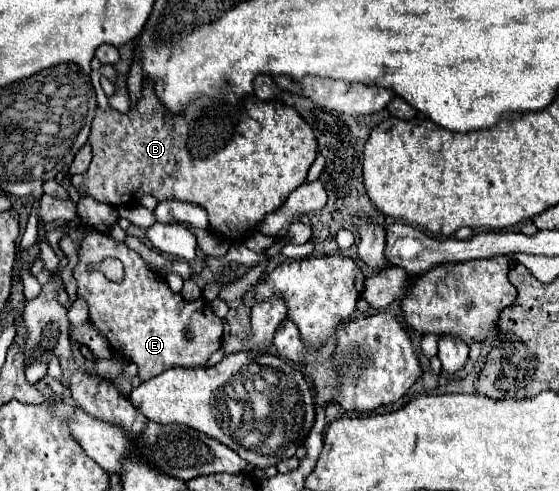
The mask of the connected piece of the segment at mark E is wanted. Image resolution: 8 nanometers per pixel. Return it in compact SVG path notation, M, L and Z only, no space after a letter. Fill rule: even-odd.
M92 232L82 238L80 246L80 264L74 268L74 278L78 282L78 296L82 296L90 306L90 322L108 338L116 354L124 356L126 360L138 364L138 376L140 380L150 380L158 374L162 374L168 368L174 366L204 366L208 358L222 346L222 320L212 312L210 302L204 298L198 298L194 302L184 302L180 294L172 292L168 282L152 268L146 266L146 262L130 250L126 244L114 242L110 236ZM104 258L118 258L124 264L124 278L122 282L110 282L100 270L90 270L92 264L102 262Z

